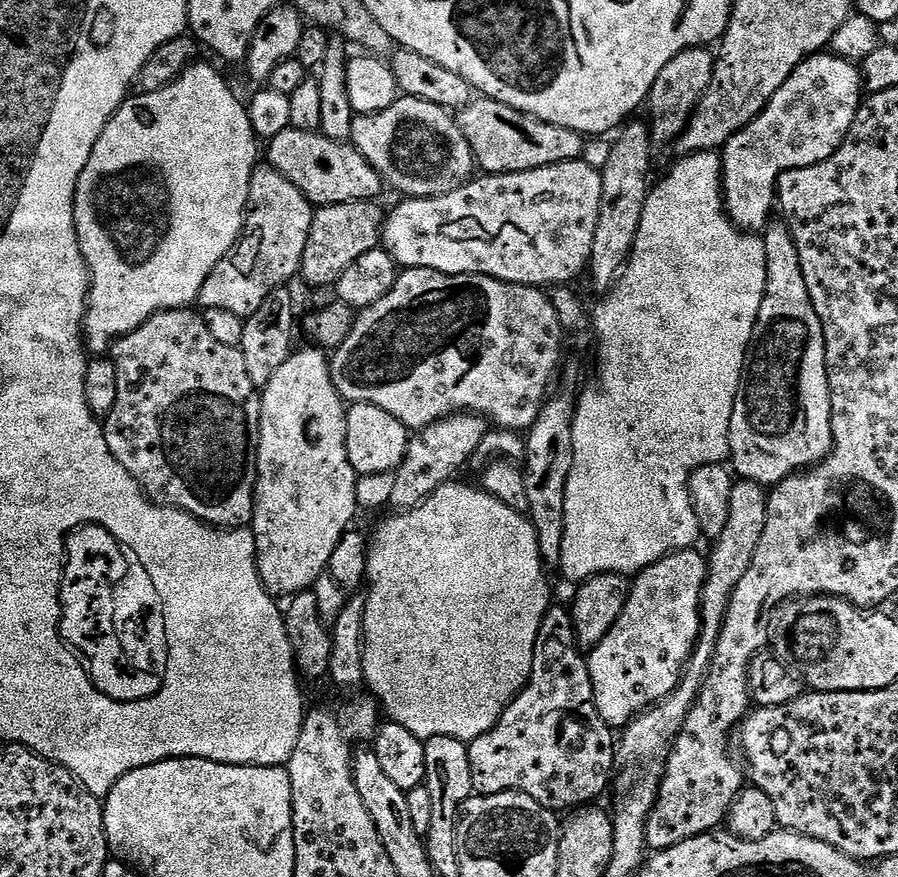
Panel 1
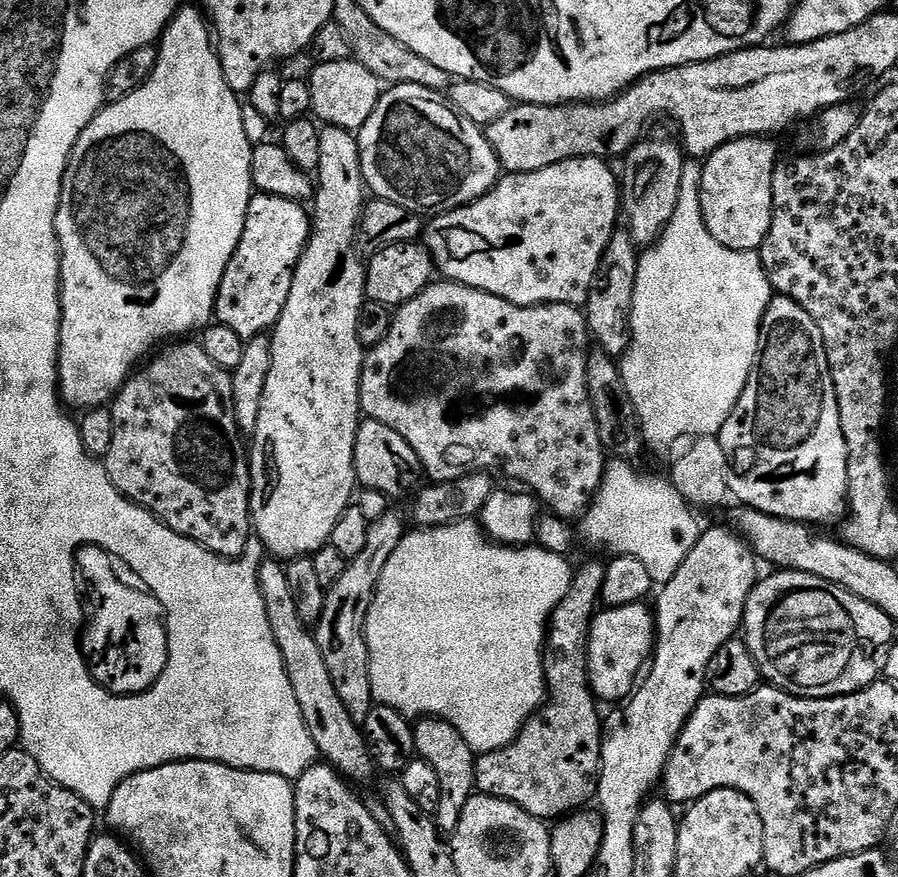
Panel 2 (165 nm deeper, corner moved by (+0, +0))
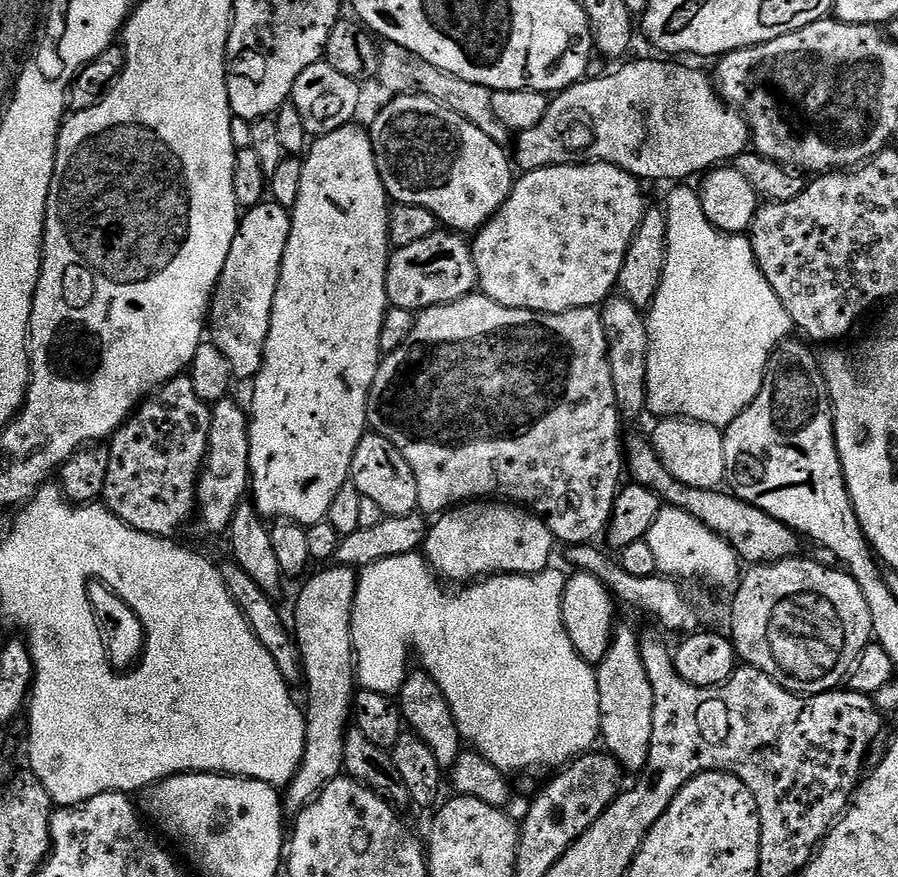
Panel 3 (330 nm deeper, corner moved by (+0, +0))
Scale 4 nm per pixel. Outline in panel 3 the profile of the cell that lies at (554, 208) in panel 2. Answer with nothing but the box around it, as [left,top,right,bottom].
[471,164,646,312]

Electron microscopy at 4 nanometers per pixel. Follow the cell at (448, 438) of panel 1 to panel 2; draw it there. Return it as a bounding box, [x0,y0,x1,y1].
[314,510,404,722]

